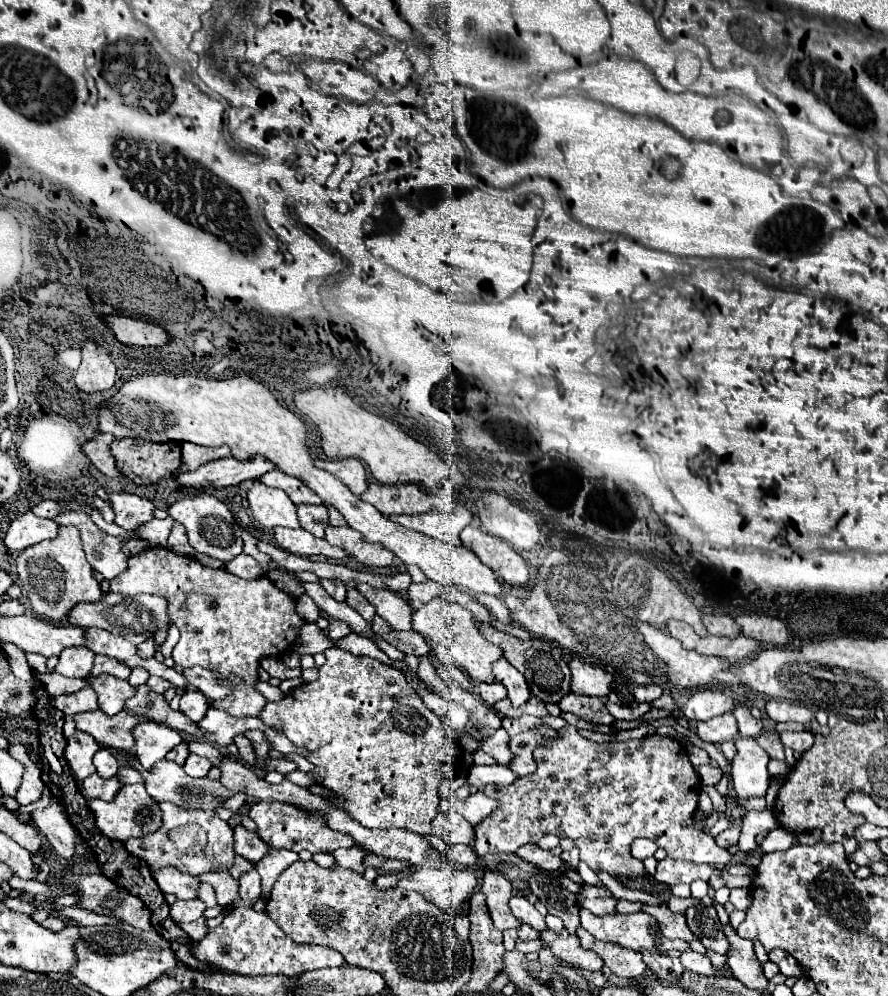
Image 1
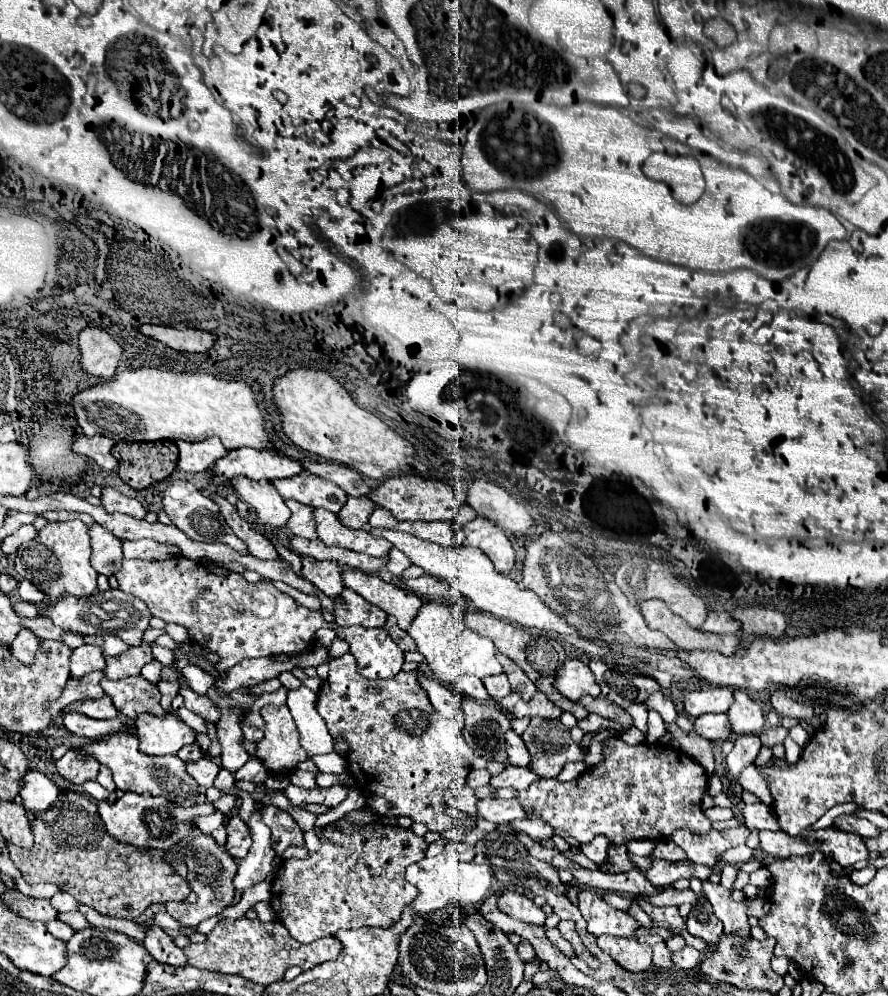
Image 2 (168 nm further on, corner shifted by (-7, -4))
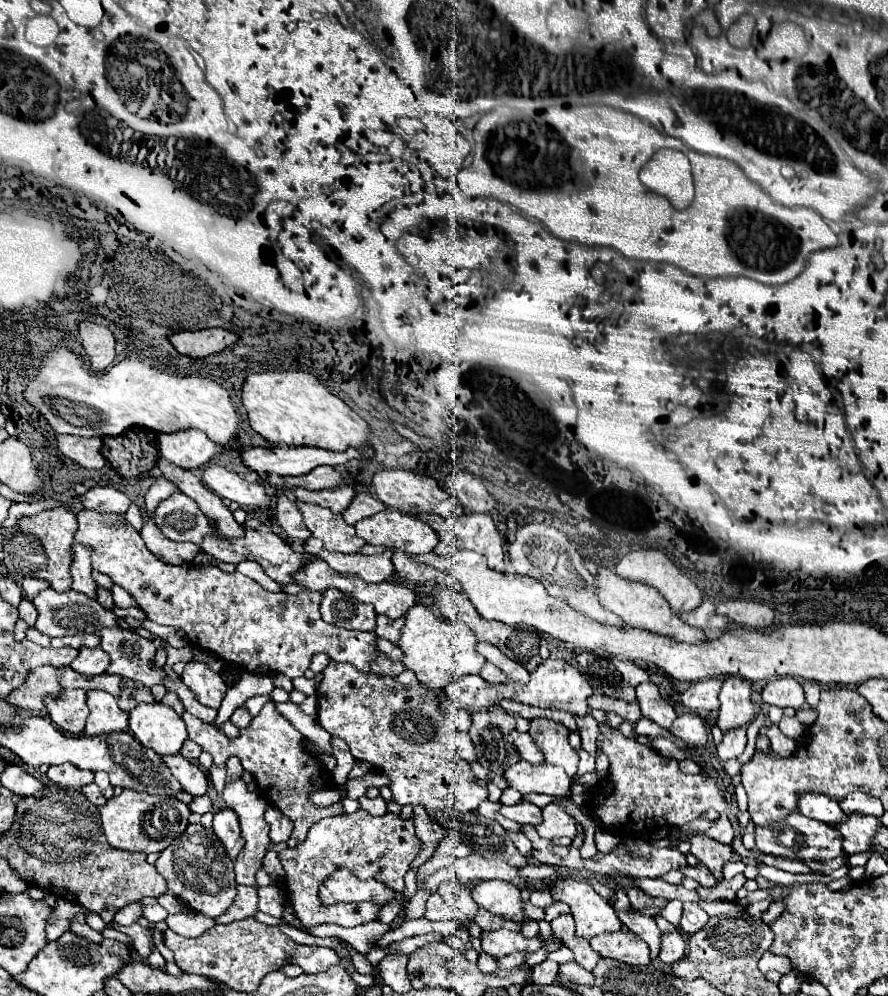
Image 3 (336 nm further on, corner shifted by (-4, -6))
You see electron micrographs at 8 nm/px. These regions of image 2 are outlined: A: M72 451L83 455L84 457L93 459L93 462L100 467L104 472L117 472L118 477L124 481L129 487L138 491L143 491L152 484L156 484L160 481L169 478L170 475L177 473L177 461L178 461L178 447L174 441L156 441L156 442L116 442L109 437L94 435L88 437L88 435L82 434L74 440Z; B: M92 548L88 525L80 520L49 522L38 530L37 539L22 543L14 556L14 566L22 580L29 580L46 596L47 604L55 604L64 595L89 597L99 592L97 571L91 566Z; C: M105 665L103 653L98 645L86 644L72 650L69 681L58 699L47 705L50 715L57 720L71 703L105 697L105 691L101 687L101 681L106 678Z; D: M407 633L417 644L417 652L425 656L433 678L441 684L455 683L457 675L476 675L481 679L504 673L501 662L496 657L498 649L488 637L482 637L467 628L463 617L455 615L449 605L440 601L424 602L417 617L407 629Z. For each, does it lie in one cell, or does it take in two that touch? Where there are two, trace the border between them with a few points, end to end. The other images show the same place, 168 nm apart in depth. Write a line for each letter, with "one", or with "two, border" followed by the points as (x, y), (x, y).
A: two, border (116, 442), (111, 449), (111, 453), (118, 460), (117, 471)
B: one
C: two, border (103, 670), (94, 670), (80, 678), (70, 678)
D: one

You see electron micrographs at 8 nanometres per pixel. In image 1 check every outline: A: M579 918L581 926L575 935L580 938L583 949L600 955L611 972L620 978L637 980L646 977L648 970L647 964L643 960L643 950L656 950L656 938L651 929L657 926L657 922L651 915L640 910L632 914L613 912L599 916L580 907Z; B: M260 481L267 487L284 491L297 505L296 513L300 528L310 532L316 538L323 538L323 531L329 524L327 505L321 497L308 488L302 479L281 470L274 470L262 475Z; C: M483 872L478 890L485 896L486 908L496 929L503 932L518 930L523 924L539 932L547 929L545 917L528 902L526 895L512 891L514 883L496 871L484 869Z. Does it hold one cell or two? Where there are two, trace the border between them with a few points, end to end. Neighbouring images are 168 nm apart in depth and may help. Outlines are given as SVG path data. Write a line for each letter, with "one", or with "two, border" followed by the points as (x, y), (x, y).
A: two, border (580, 926), (597, 939), (615, 942), (618, 945), (642, 952)
B: two, border (325, 504), (300, 503), (297, 506)
C: two, border (514, 892), (508, 899), (507, 906), (510, 913), (523, 923)

